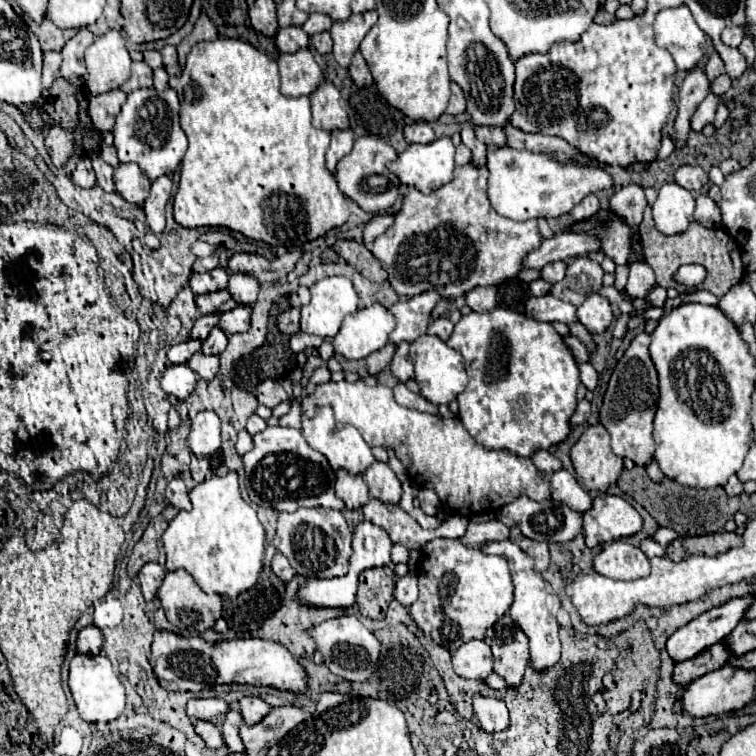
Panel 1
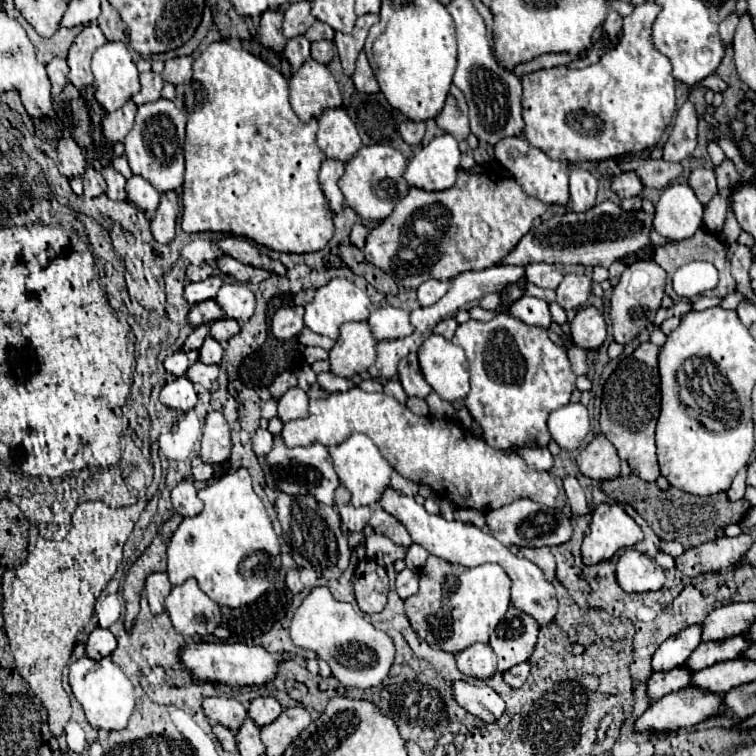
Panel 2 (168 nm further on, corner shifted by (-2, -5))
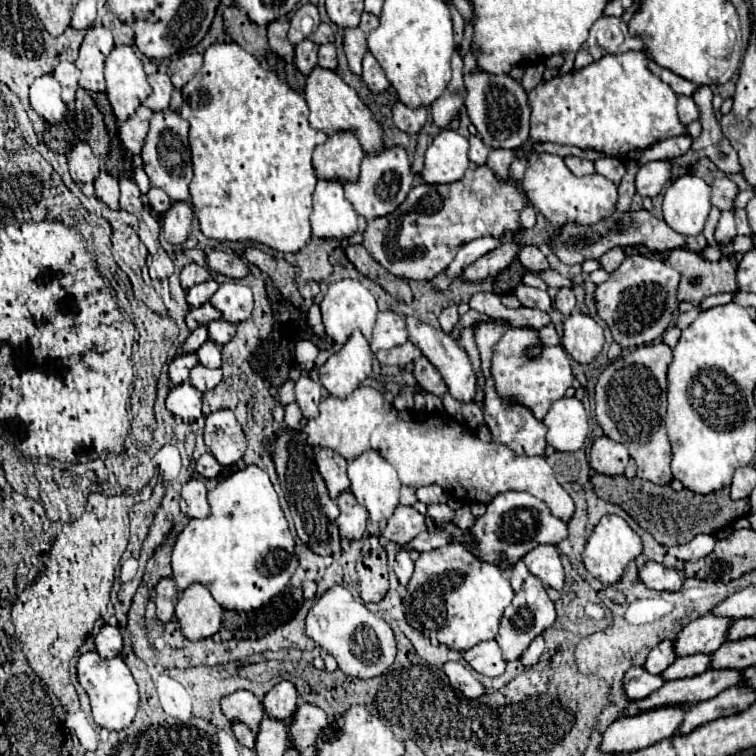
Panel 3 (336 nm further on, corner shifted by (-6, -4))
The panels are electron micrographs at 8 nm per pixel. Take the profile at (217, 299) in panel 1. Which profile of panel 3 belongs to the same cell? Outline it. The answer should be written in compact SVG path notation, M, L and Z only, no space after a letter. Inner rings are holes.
M206 302L206 304L202 304L200 308L192 308L192 310L188 312L186 324L188 324L190 330L194 330L194 322L196 322L196 324L208 324L208 322L220 320L220 318L222 318L222 312L216 310L210 302Z

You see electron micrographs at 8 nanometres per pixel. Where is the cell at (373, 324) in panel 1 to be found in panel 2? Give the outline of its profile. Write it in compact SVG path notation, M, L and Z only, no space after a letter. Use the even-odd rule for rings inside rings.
M344 323L340 339L330 349L330 371L350 379L366 371L376 361L376 339L368 323Z

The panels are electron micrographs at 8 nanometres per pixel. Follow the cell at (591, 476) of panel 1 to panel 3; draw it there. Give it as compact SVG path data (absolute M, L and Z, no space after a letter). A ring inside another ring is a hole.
M600 436L594 440L588 460L594 472L604 474L604 476L618 476L618 474L624 474L624 468L630 456L624 444L614 442L608 436Z

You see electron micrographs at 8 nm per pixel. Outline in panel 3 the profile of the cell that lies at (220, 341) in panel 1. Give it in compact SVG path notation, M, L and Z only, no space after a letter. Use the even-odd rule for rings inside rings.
M206 340L202 344L202 348L196 352L198 360L202 366L208 366L208 368L220 368L220 346L212 340Z

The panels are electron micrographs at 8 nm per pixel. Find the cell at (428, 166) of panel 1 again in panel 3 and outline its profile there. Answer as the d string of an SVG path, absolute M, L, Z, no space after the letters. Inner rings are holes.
M442 130L424 154L420 178L426 184L450 184L464 176L468 164L468 140L456 130Z

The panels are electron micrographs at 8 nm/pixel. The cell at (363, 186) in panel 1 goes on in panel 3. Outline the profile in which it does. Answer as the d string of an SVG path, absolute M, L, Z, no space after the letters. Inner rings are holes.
M384 148L382 152L370 156L366 154L360 166L360 176L354 182L344 182L344 194L354 210L366 220L386 216L404 204L410 188L414 186L416 174L410 170L410 160L404 148Z

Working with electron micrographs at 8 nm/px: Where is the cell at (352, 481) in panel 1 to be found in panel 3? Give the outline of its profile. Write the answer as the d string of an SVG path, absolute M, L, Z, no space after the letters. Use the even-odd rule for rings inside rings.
M350 490L338 496L338 508L340 508L340 516L336 518L336 524L340 528L342 538L348 538L348 540L362 538L368 524L368 510L356 502Z

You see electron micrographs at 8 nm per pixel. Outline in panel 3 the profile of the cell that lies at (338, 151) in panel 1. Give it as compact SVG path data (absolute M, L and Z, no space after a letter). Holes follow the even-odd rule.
M322 178L318 180L310 222L312 222L312 232L318 238L348 238L358 230L358 214L346 200L342 184L338 180L322 180Z

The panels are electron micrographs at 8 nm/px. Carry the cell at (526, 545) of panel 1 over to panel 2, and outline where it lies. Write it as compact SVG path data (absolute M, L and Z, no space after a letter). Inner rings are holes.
M522 547L518 555L530 559L532 563L536 563L544 571L544 575L550 583L556 579L556 563L554 563L554 555L550 553L550 547L538 547L538 549Z

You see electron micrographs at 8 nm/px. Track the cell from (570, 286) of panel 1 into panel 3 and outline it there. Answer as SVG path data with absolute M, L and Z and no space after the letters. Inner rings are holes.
M560 288L558 294L556 294L556 300L554 300L554 306L562 312L562 314L570 314L576 306L576 296L570 288Z

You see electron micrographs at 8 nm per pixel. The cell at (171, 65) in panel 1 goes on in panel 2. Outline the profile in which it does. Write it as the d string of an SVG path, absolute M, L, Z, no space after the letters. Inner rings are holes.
M186 55L168 59L164 65L164 71L162 71L162 79L172 83L172 85L184 83L186 79L192 77L192 63L194 63L194 59L186 57Z

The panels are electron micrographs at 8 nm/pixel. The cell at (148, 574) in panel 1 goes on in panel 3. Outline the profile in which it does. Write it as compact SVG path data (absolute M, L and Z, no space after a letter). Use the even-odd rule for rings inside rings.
M172 578L160 580L156 586L156 600L154 600L158 620L162 620L162 622L172 620L176 600L178 600L178 590L174 586L174 580Z

